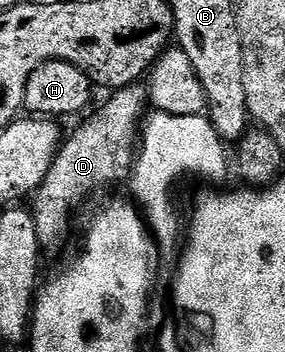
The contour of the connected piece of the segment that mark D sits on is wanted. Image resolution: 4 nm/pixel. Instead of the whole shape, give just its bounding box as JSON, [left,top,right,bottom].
[30,85,149,252]

